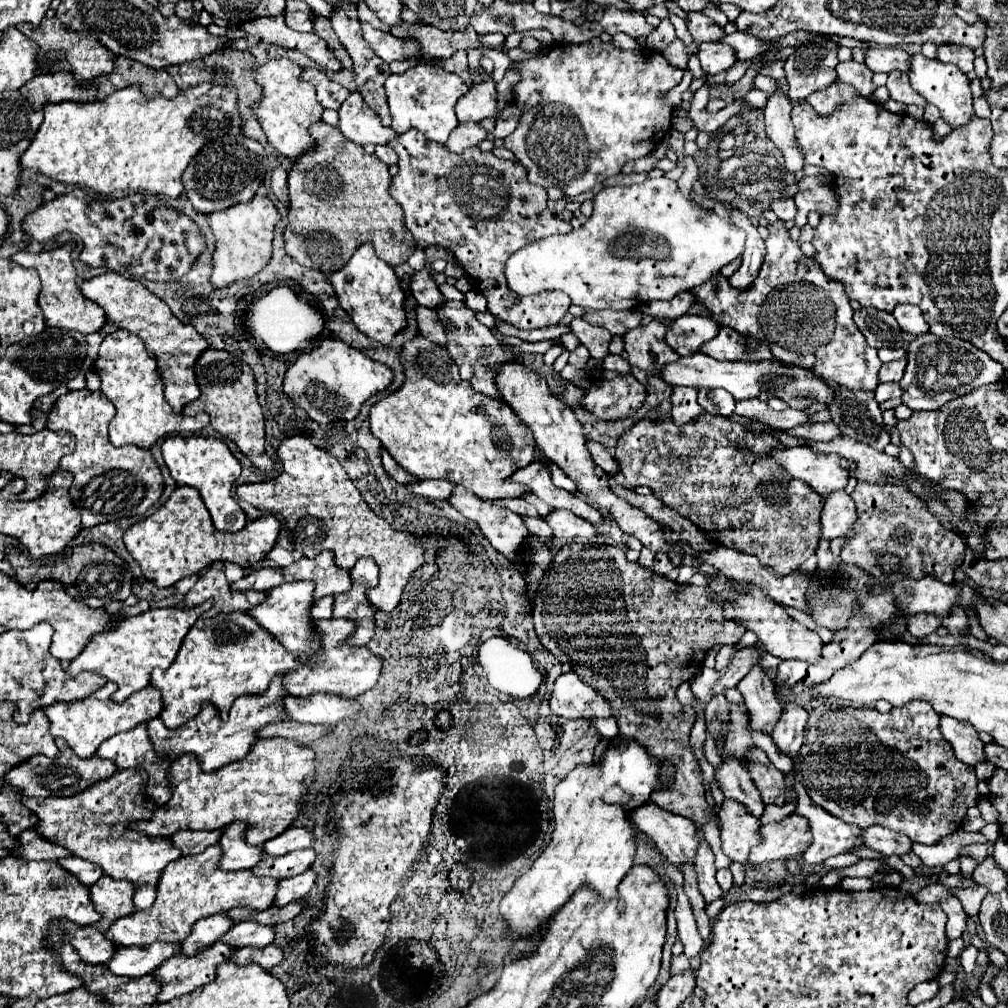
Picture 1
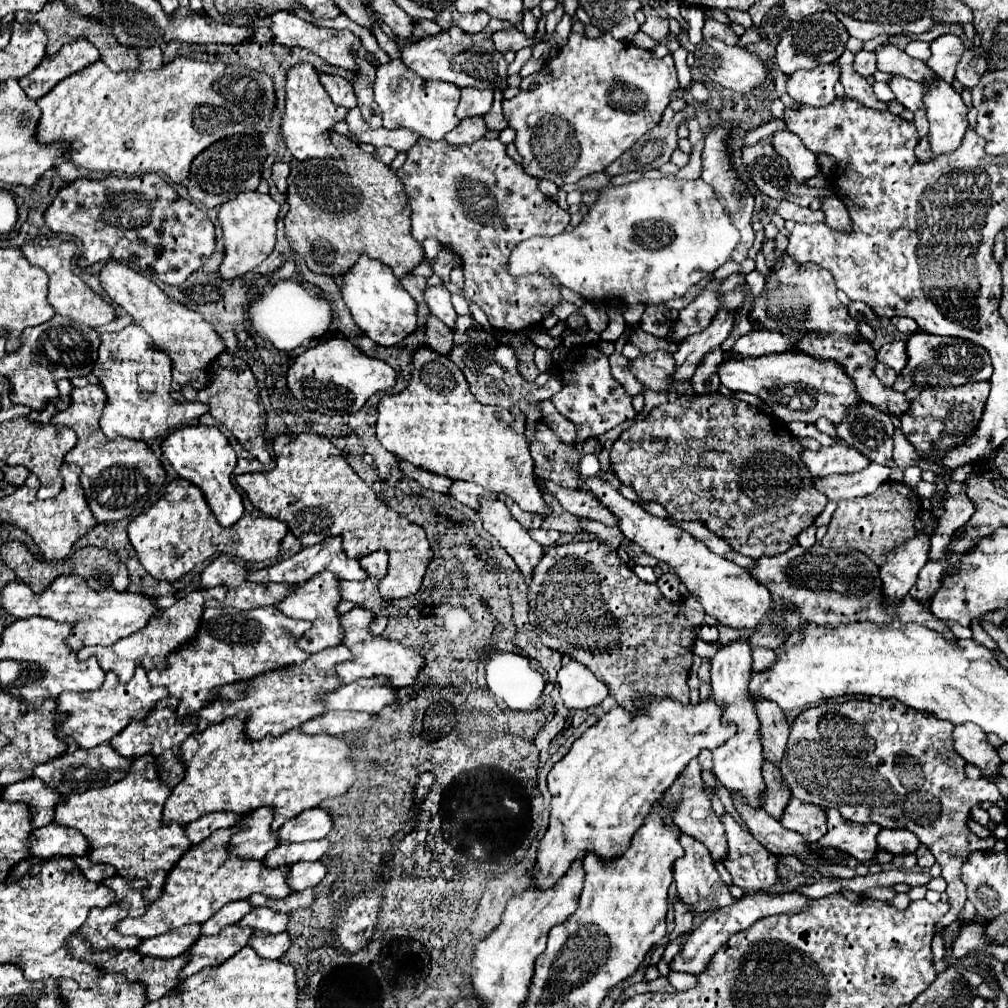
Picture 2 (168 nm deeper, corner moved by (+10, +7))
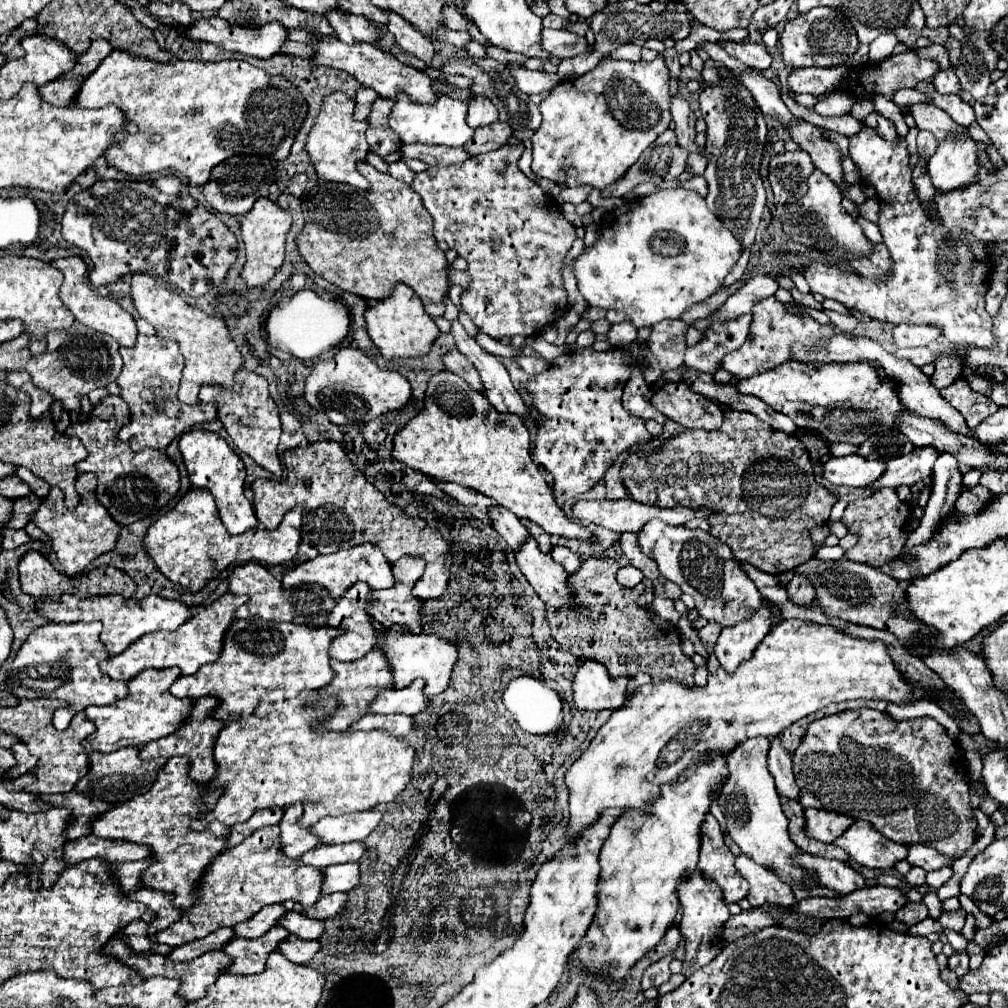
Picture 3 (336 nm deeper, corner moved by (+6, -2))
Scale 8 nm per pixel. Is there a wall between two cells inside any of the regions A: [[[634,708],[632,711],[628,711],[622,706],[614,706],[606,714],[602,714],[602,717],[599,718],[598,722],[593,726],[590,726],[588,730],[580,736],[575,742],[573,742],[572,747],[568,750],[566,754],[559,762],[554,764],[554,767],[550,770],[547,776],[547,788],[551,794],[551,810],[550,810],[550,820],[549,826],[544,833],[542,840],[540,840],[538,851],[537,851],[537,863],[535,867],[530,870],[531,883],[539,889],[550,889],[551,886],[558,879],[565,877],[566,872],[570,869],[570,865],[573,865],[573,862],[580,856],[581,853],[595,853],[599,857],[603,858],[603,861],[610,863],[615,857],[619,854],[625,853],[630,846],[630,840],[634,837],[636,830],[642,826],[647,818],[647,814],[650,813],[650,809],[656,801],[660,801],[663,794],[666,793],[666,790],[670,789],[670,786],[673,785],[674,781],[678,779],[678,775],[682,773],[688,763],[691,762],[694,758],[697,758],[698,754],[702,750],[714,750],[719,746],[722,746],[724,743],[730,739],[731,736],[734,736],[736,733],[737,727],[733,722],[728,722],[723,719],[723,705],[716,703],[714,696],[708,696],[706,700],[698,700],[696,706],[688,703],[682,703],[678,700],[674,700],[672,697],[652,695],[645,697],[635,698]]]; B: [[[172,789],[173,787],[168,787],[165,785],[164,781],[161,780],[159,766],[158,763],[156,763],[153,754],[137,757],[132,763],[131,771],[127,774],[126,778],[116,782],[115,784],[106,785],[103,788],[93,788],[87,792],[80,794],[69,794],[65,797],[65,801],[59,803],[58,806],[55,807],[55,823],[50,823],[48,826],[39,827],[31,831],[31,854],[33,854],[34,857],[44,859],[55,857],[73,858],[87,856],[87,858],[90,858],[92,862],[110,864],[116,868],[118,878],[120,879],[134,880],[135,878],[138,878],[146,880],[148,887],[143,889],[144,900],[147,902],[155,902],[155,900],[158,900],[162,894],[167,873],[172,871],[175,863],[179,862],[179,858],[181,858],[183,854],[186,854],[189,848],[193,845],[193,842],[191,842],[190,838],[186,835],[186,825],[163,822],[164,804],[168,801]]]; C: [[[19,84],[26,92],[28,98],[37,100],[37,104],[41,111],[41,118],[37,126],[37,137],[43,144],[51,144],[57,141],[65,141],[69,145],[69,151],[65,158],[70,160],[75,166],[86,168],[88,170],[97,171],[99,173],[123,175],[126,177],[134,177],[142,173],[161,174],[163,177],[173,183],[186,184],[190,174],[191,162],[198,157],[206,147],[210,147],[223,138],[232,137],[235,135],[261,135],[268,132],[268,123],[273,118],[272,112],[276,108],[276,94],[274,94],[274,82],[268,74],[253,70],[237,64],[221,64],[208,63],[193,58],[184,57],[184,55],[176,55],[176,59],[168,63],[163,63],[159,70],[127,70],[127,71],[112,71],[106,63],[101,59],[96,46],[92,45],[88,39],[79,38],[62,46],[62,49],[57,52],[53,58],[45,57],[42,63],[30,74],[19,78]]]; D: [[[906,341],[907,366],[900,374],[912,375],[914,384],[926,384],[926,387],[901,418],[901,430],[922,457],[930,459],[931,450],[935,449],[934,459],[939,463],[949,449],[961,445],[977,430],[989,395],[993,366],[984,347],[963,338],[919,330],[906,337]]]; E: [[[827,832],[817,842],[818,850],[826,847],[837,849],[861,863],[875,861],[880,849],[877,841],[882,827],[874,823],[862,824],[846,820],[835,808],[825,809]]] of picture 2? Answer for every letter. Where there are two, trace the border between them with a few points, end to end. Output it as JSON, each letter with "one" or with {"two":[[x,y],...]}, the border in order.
{"A":"one","B":{"two":[[54,824],[75,828],[86,839],[87,855]]},"C":{"two":[[100,59],[66,76],[37,100]]},"D":{"two":[[988,382],[975,381],[955,386],[926,387]]},"E":"one"}

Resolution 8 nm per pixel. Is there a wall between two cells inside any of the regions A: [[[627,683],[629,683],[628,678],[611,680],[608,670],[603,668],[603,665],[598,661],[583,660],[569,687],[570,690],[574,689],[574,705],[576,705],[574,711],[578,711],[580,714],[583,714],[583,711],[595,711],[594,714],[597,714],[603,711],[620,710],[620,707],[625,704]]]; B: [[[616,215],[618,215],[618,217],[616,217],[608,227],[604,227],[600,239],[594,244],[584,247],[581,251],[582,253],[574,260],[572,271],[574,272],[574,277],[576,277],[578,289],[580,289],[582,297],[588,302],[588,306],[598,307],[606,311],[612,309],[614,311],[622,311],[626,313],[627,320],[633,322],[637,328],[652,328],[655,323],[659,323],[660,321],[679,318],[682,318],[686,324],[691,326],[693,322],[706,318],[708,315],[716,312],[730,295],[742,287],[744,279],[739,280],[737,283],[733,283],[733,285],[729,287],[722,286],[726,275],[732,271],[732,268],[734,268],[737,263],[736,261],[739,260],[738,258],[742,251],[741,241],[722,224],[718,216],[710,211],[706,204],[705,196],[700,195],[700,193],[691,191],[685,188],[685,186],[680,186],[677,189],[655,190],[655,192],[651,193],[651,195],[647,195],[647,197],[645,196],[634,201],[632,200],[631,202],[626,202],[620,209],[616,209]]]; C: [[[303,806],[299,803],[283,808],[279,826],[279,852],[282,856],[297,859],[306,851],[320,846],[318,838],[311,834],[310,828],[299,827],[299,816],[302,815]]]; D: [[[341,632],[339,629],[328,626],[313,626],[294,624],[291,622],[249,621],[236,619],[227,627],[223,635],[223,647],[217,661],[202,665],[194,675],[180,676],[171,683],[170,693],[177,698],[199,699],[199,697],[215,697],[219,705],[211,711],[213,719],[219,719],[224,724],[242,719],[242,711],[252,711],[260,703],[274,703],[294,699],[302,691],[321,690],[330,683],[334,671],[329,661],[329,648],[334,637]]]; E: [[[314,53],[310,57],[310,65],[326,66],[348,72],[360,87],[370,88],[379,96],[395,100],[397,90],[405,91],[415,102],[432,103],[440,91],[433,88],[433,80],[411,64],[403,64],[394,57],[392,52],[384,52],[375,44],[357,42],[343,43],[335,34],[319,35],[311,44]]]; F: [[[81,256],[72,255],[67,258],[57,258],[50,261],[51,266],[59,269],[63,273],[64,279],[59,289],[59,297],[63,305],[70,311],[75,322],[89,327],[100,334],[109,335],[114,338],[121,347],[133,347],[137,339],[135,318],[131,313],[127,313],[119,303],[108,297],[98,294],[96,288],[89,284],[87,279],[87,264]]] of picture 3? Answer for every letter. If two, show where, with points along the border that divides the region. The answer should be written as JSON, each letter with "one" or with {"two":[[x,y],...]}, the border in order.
{"A":"one","B":{"two":[[721,287],[705,299],[693,303],[681,317]]},"C":"one","D":"one","E":"one","F":"one"}

